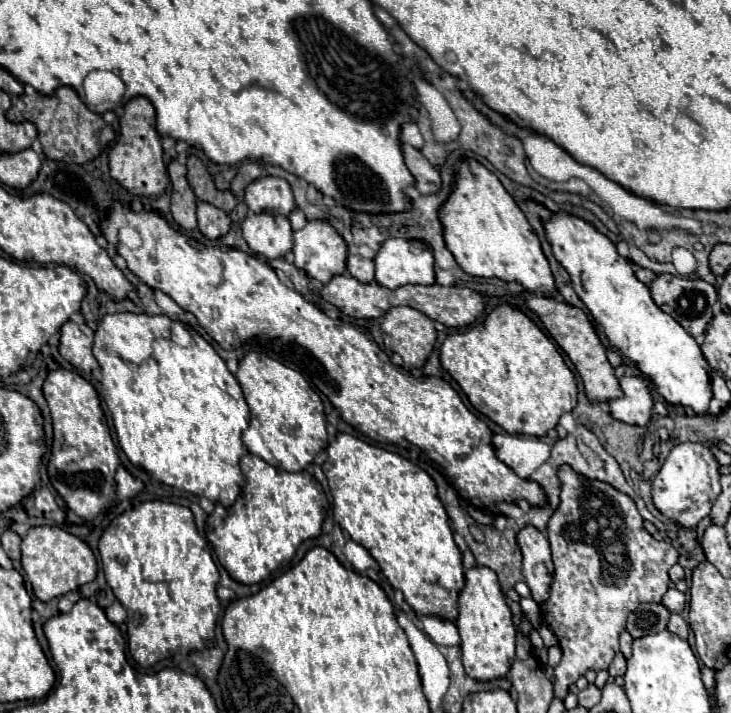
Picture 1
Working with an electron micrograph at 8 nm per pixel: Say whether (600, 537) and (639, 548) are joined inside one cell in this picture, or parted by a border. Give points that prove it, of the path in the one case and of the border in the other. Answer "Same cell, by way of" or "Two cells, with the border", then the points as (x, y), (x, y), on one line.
Same cell, by way of (632, 543)

